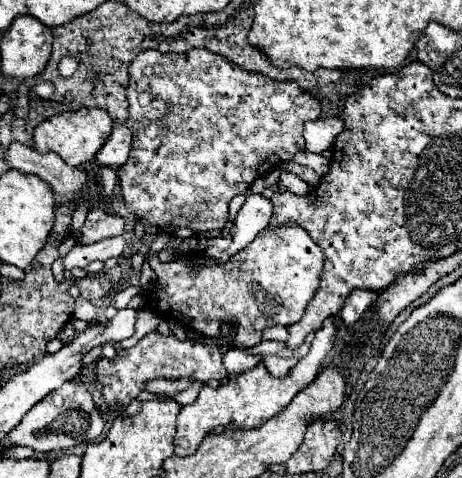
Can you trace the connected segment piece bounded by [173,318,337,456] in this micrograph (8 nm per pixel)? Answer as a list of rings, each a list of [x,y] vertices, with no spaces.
[[[335,318],[325,320],[323,328],[315,334],[309,354],[303,360],[299,360],[299,364],[291,370],[289,376],[273,378],[273,376],[269,376],[267,368],[263,368],[263,364],[259,364],[249,372],[229,378],[227,384],[221,384],[219,388],[203,386],[197,400],[193,404],[183,406],[177,416],[177,432],[175,432],[175,440],[173,440],[175,454],[177,456],[195,454],[201,440],[217,428],[225,428],[225,426],[233,424],[239,430],[253,430],[253,428],[261,428],[269,418],[277,416],[293,400],[293,396],[297,392],[301,392],[307,384],[311,384],[311,380],[317,376],[317,368],[321,366],[327,352],[333,348],[333,342],[337,336],[337,328],[333,326],[333,320]]]

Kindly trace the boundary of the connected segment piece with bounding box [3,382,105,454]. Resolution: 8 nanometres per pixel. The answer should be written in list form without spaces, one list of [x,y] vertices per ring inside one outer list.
[[[67,382],[51,396],[45,396],[23,420],[15,430],[7,434],[3,442],[11,442],[17,446],[31,446],[39,454],[47,454],[49,450],[63,450],[79,444],[89,444],[89,440],[95,440],[101,436],[105,426],[105,420],[101,418],[101,412],[95,408],[89,390],[81,382]]]

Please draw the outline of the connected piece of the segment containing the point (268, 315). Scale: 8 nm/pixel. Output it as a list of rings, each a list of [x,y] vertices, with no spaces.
[[[287,224],[277,230],[265,228],[251,244],[231,256],[227,264],[203,260],[203,264],[189,266],[189,258],[177,258],[163,264],[157,254],[147,252],[145,256],[157,274],[149,304],[161,318],[199,330],[205,336],[217,336],[221,320],[231,316],[239,322],[235,348],[259,344],[261,332],[269,326],[297,324],[319,286],[319,272],[323,270],[323,254],[319,254],[319,248],[309,234],[297,224]]]

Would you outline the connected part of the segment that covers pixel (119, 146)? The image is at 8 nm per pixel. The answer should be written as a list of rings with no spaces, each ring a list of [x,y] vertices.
[[[115,126],[111,136],[107,138],[107,142],[97,152],[97,164],[109,166],[109,168],[119,168],[121,164],[127,162],[131,142],[133,142],[131,130],[127,126]]]

